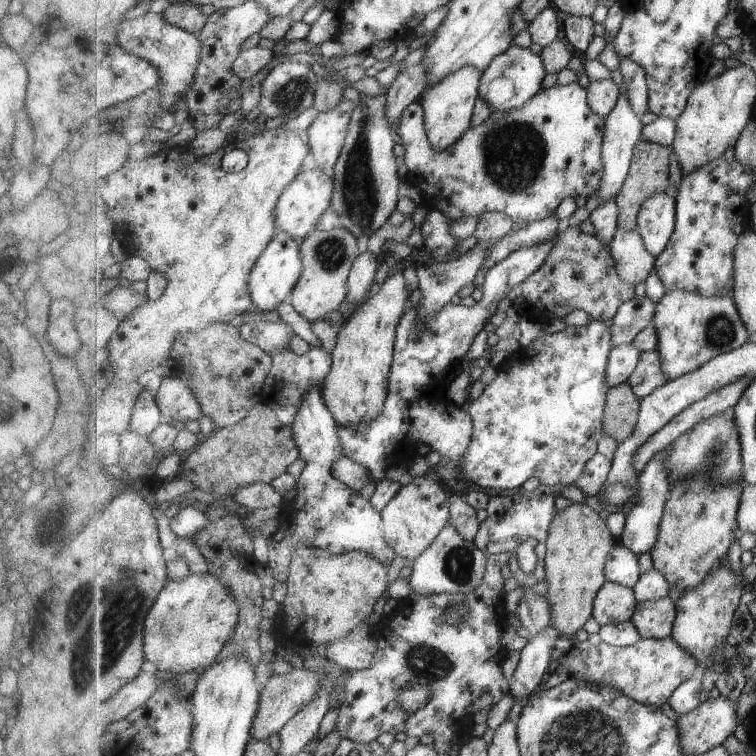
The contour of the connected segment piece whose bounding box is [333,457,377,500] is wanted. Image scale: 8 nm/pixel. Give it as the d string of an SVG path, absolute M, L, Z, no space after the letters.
M343 457L334 464L334 475L363 498L371 500L376 491L377 482L365 466Z

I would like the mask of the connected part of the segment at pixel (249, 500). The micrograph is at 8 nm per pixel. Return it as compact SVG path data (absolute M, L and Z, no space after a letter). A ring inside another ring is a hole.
M255 483L241 487L232 499L247 510L266 509L269 506L279 506L283 502L280 492L271 483Z

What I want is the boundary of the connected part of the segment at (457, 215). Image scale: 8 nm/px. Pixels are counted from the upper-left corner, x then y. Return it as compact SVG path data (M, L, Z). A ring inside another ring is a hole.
M577 82L569 85L560 86L554 84L549 89L541 89L539 94L532 98L523 108L512 110L511 112L494 111L491 118L488 118L483 124L471 127L453 146L446 148L444 151L438 151L433 148L428 139L428 132L426 130L426 112L424 105L419 101L415 101L400 118L400 125L397 132L397 138L400 141L400 154L402 160L403 170L409 170L417 175L417 186L423 194L423 205L427 209L437 209L444 212L450 219L454 221L465 217L480 217L482 214L491 211L497 211L503 214L508 214L513 218L515 224L521 222L531 222L541 219L546 219L548 216L554 215L557 206L565 200L565 198L577 198L583 196L585 199L592 197L600 190L602 180L604 178L604 128L606 119L602 119L597 113L592 111L588 101L588 89L579 86Z

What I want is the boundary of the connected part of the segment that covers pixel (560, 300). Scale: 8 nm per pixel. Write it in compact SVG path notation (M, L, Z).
M578 226L561 231L545 264L507 294L521 317L545 326L573 310L584 310L589 318L598 321L613 319L621 305L635 297L635 285L627 284L619 276L610 246L596 235L581 232Z

